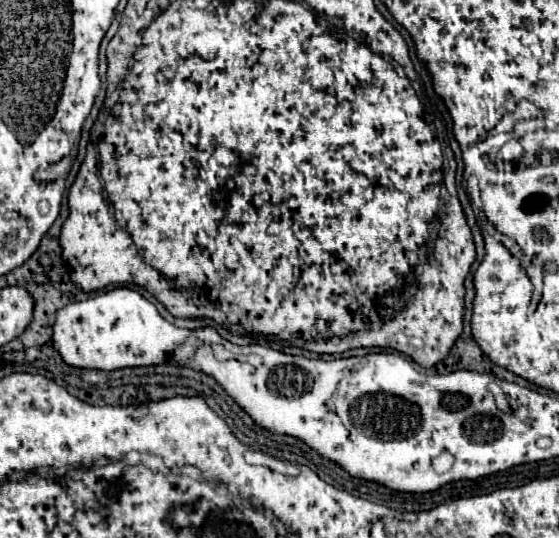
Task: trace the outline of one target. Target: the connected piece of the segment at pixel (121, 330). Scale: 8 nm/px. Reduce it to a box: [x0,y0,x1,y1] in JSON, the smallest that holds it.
[53,288,185,370]

